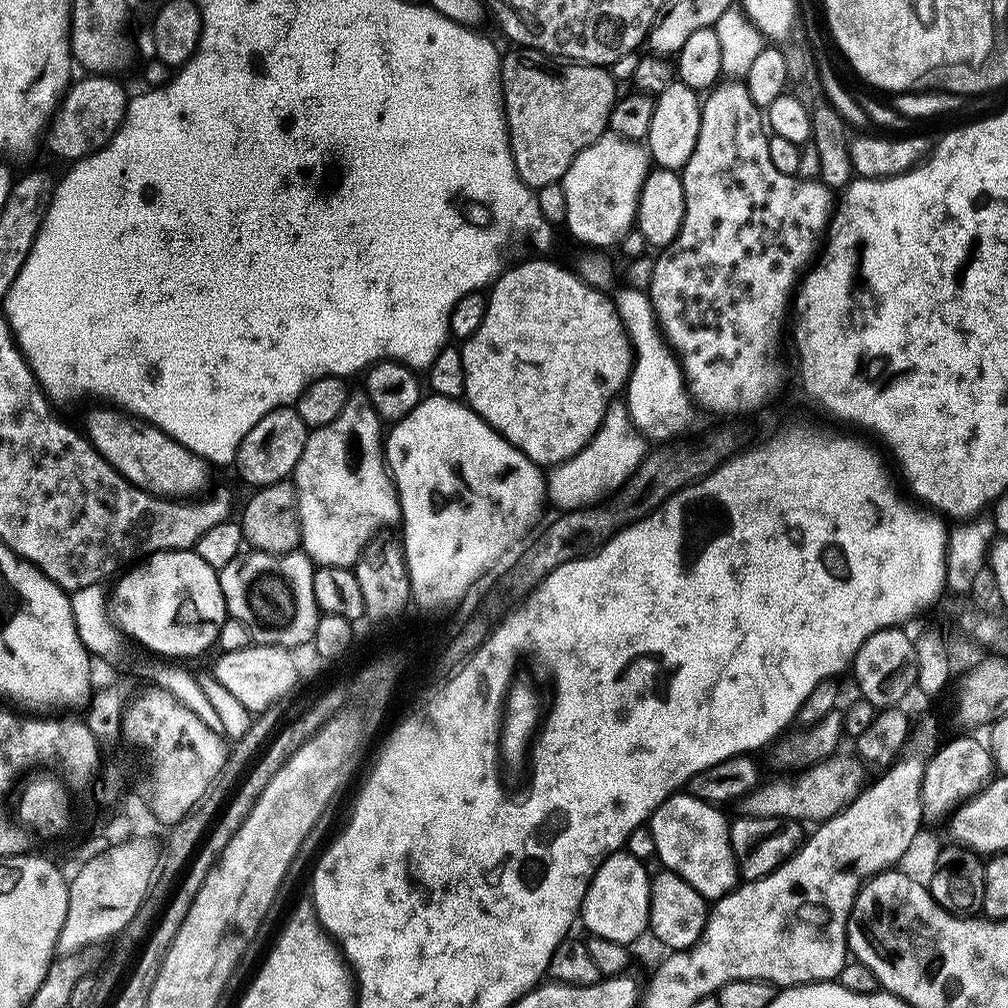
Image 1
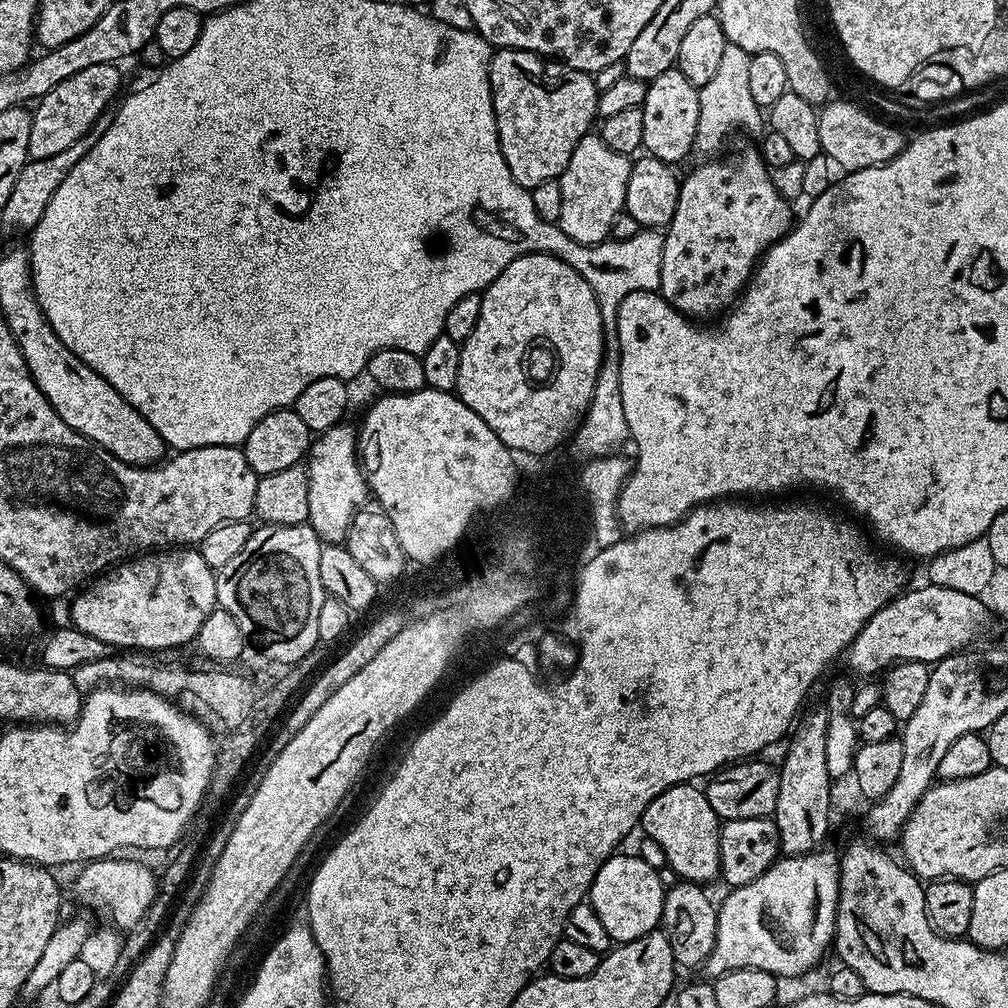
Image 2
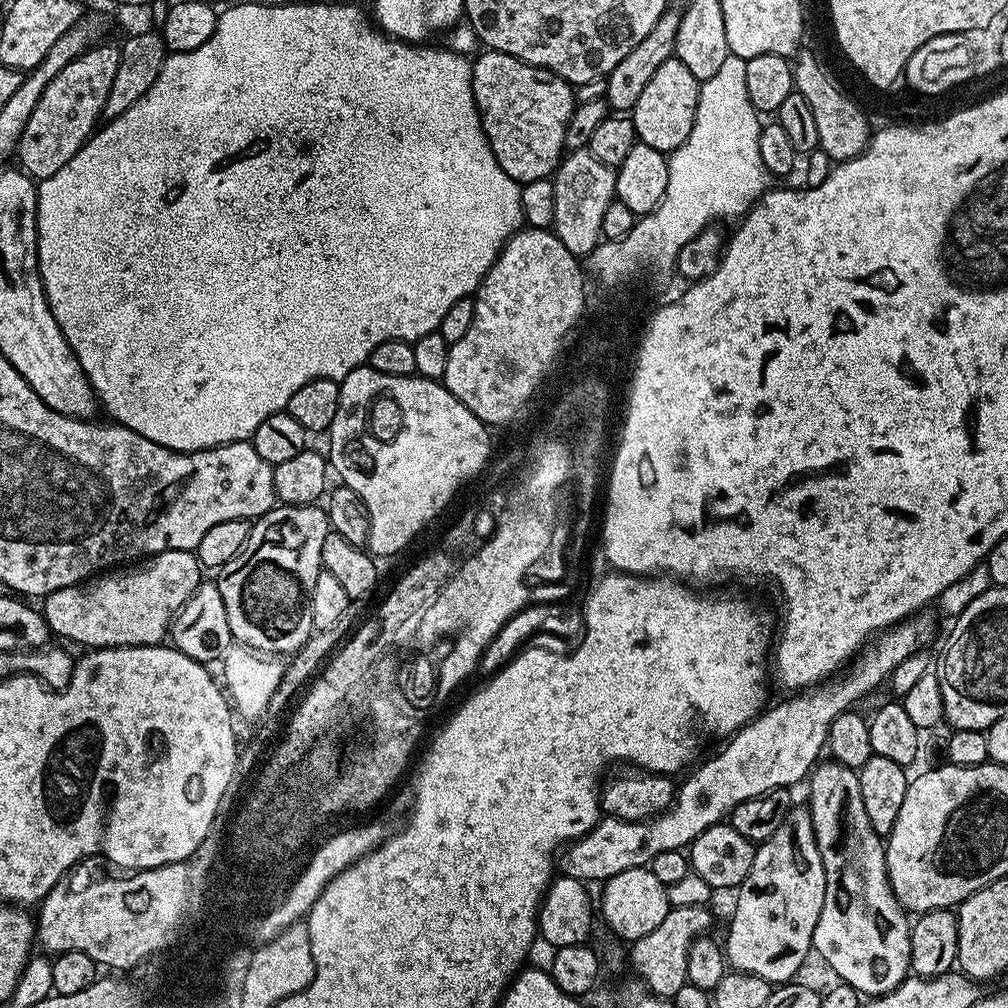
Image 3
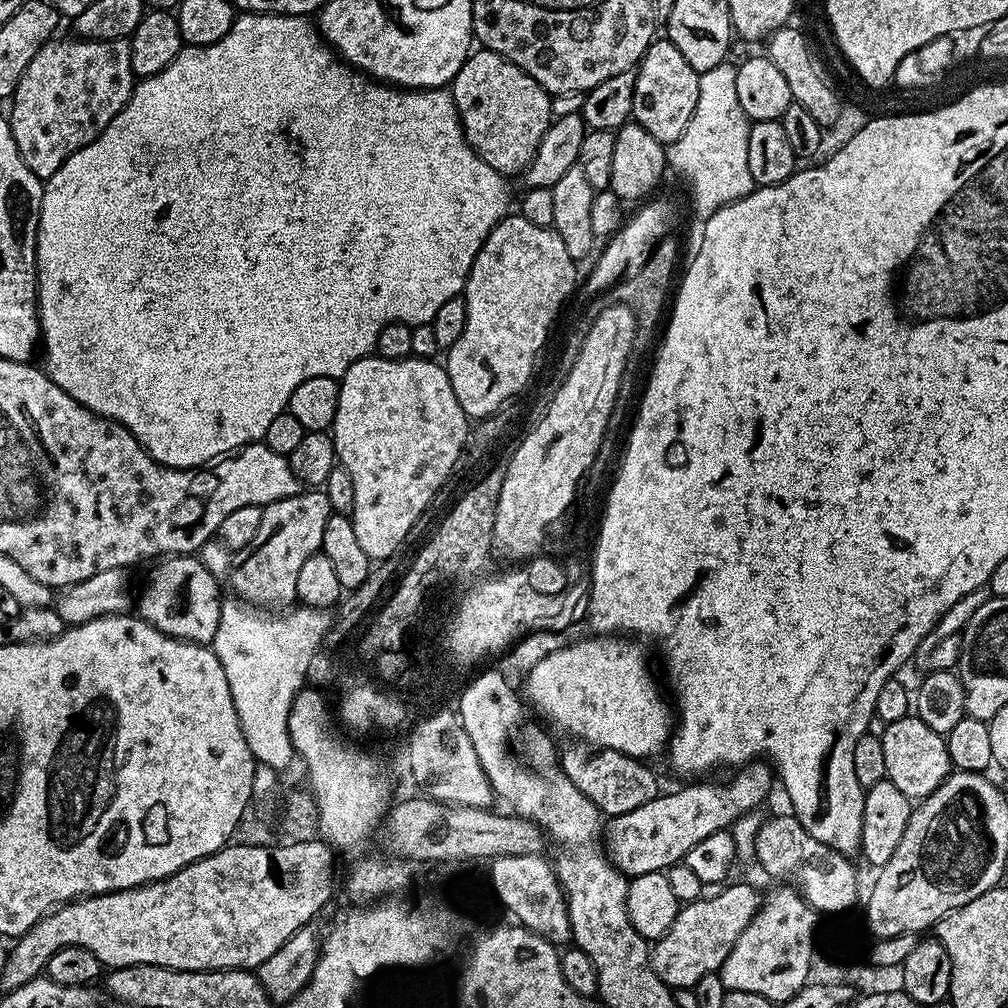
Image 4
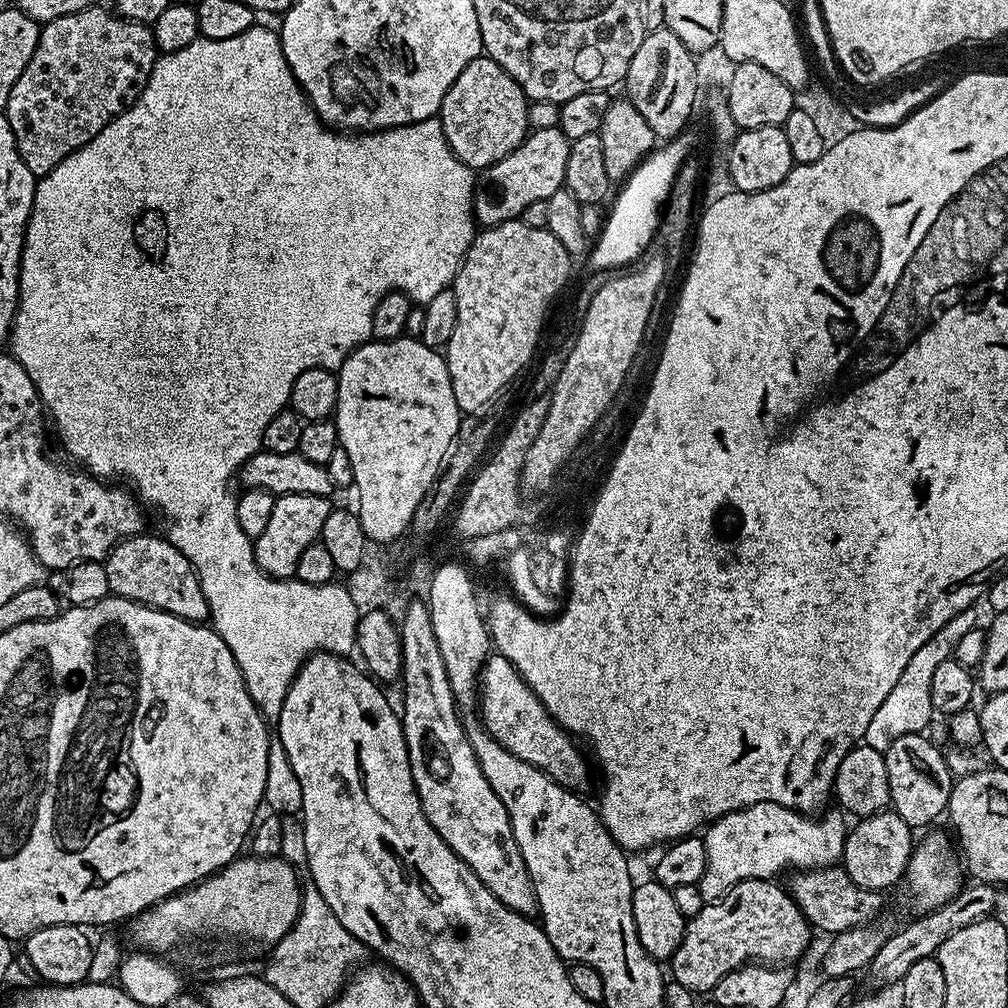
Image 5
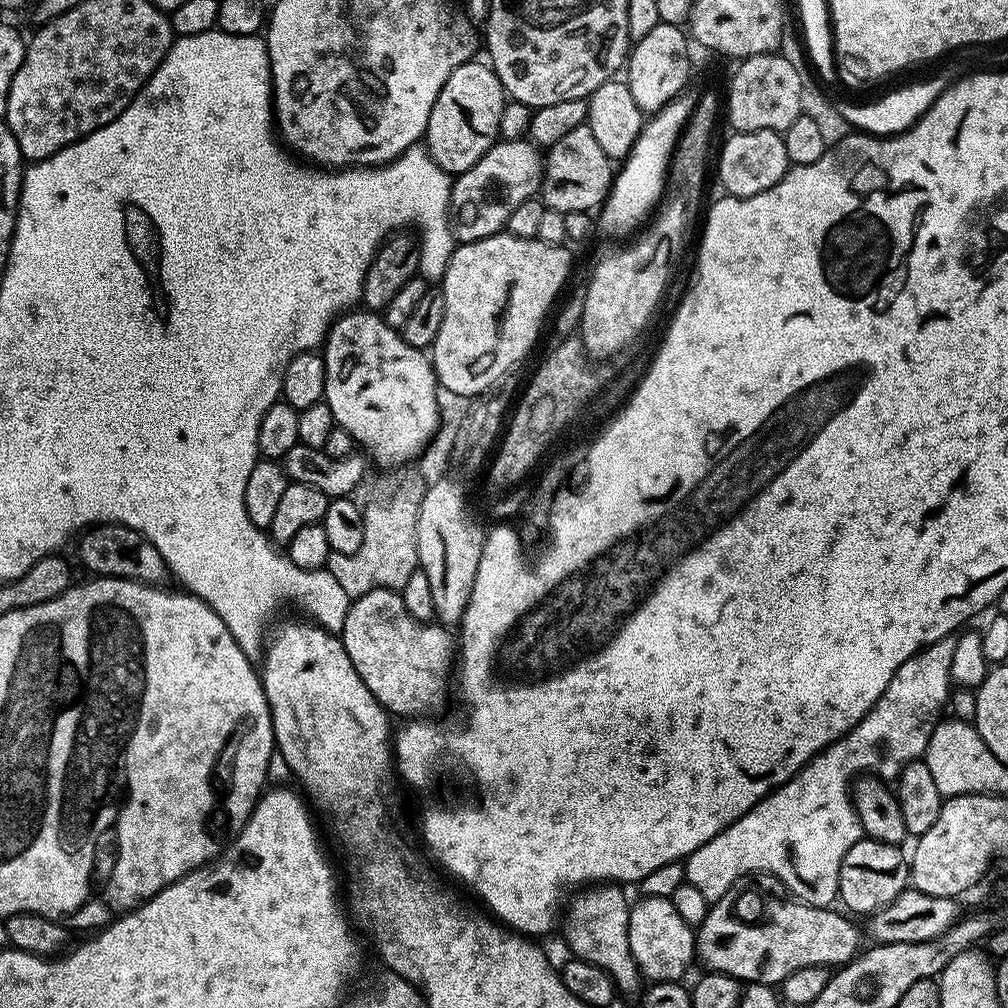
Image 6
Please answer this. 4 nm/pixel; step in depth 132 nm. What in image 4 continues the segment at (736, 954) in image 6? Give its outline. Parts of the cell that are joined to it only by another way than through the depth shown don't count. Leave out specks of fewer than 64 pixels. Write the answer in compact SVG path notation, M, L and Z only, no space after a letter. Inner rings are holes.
M731 884L721 887L717 891L721 891L717 896L708 894L692 903L685 903L674 918L670 930L666 930L666 934L662 934L662 938L651 945L652 969L666 987L673 990L677 988L692 989L700 978L719 973L730 950L734 950L734 942L738 942L742 930L746 930L746 926L750 926L754 914L760 909L761 893L759 891L756 893L748 884Z

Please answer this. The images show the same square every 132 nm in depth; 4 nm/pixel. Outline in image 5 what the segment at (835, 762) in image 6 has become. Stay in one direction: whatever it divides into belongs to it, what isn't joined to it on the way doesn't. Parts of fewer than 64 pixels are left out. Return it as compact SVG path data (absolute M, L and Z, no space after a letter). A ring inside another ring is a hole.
M970 607L954 614L954 618L950 618L950 622L946 622L942 630L938 630L938 634L934 634L934 638L930 638L930 642L922 646L922 650L917 650L914 658L910 658L910 662L906 662L906 670L902 670L902 678L898 678L894 690L886 694L886 702L878 706L878 714L874 714L864 735L863 743L883 750L890 746L890 742L894 742L894 738L902 738L902 734L925 731L924 727L934 719L930 702L930 685L934 679L934 670L942 662L953 659L958 642L969 630L974 630L981 623L976 611L975 607ZM758 802L754 806L739 808L737 812L731 812L712 821L703 833L706 870L702 874L699 887L704 901L715 902L722 899L729 888L743 880L770 880L779 877L778 874L783 868L807 870L835 865L844 855L846 823L844 824L845 817L839 811L827 812L823 813L825 816L821 820L815 820L815 815L796 812L793 808L781 804Z

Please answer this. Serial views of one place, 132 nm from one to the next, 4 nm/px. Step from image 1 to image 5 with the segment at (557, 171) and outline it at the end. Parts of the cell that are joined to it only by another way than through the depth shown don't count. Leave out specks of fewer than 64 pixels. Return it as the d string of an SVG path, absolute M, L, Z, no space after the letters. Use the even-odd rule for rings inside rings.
M482 54L454 78L454 86L446 90L438 119L446 134L450 150L467 168L483 170L494 162L506 158L514 151L530 131L528 125L530 101L522 86L498 66L487 54Z

